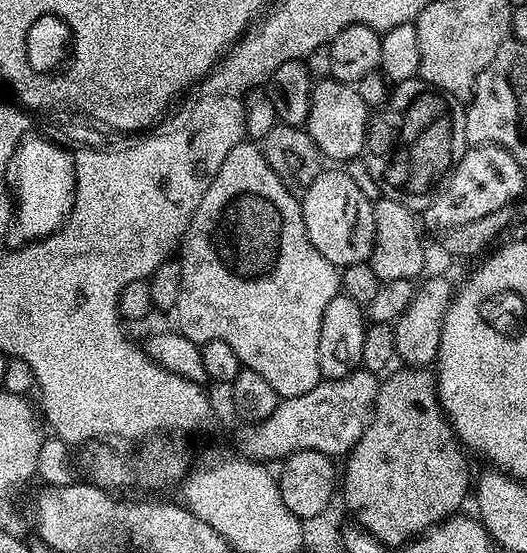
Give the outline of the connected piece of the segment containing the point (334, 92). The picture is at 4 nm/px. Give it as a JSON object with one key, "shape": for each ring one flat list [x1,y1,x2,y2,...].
{"shape":[[330,77,320,79,311,89,311,108,305,129,319,146,319,152,328,160,355,159,364,154,367,145,369,109,361,101,354,86]]}

